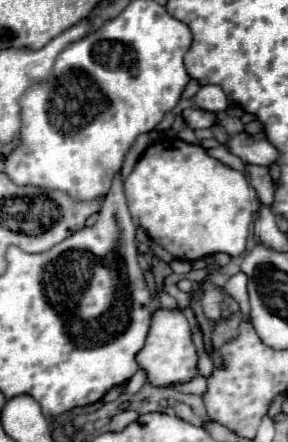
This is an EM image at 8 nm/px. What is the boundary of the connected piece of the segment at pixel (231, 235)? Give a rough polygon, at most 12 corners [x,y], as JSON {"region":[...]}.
{"region":[[171,136],[125,180],[137,228],[189,262],[247,248],[243,172]]}

